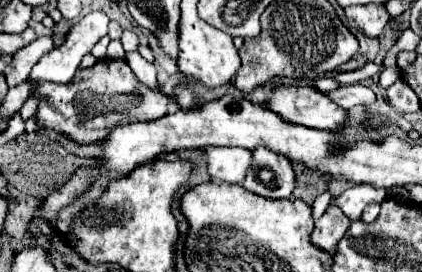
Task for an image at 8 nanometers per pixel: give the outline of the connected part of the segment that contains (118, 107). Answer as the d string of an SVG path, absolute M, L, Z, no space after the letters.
M124 60L97 61L89 69L79 69L75 79L67 85L45 83L37 91L43 99L35 113L43 129L53 129L69 135L77 143L103 141L113 127L133 121L153 121L167 113L169 97L161 89L149 89L139 83L135 73Z

